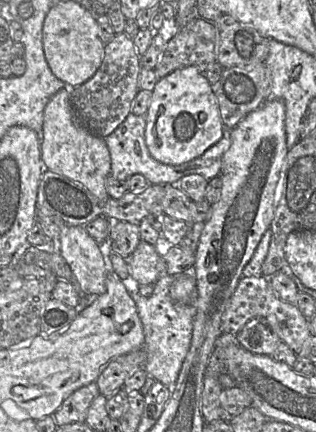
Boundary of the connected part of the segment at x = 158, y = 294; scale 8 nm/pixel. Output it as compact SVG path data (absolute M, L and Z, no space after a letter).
M162 275L154 284L151 297L142 296L137 291L138 286L130 284L130 294L136 304L145 336L144 348L147 354L147 362L144 370L171 392L176 386L183 362L190 349L193 320L196 315L194 306L180 304L172 300L170 296L172 282L172 276Z

